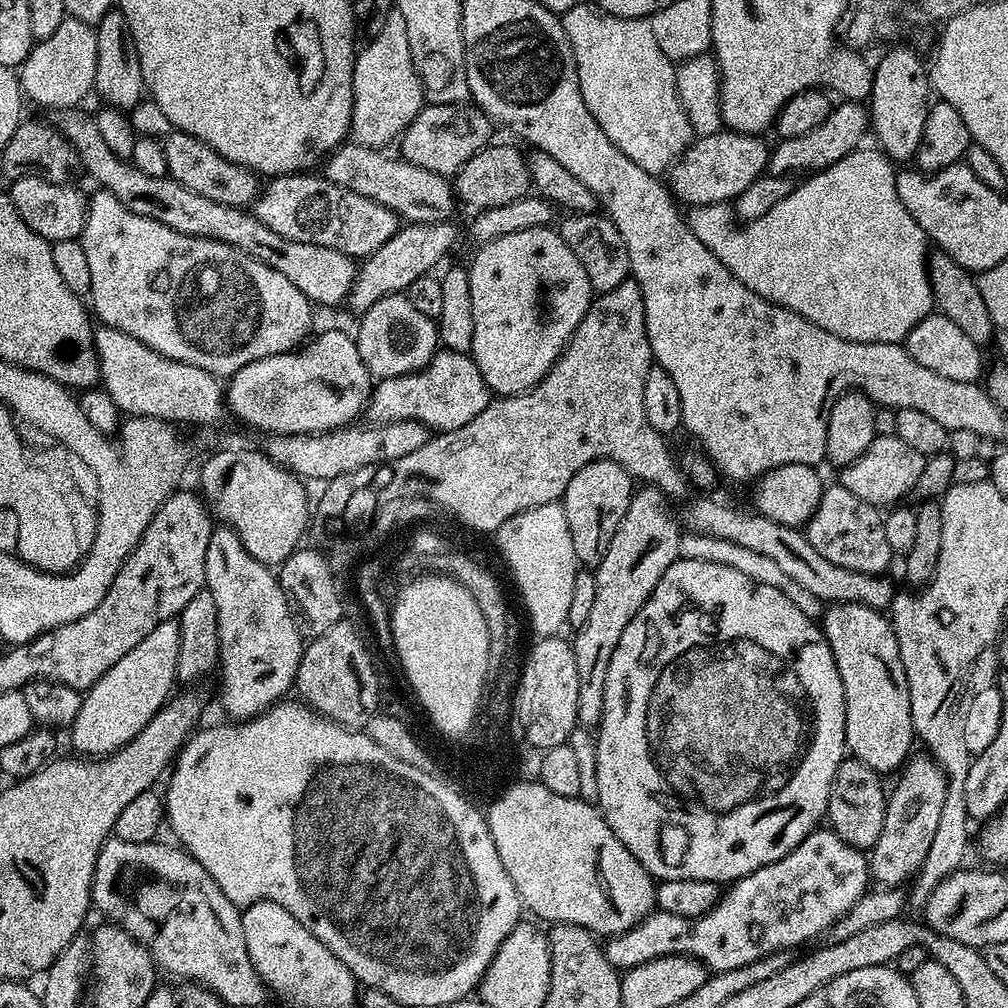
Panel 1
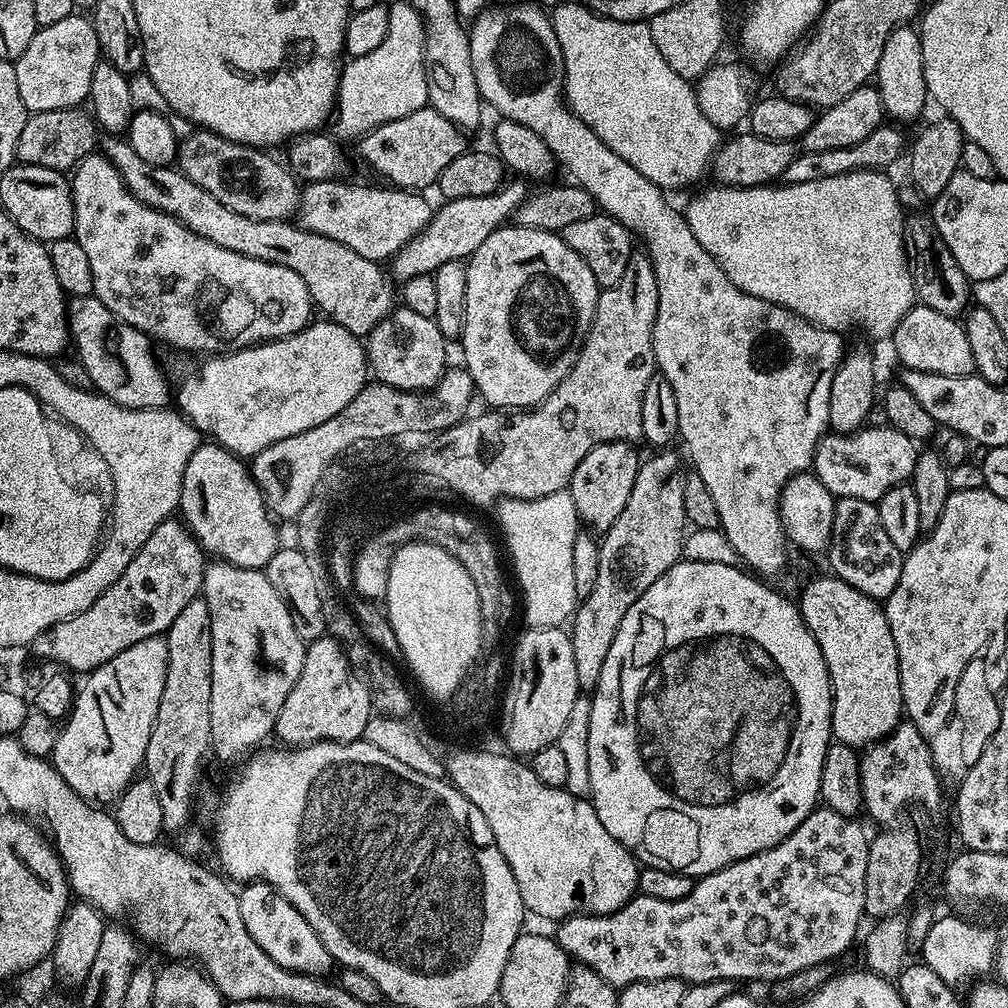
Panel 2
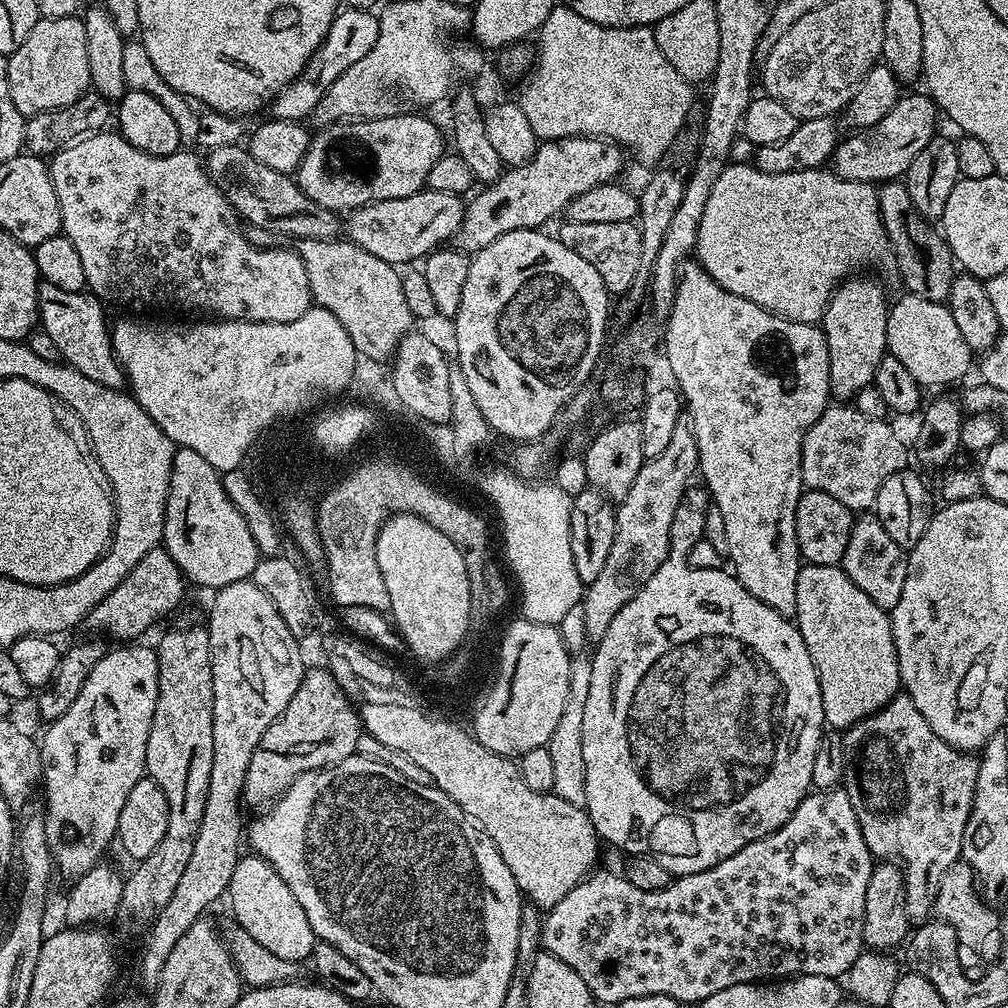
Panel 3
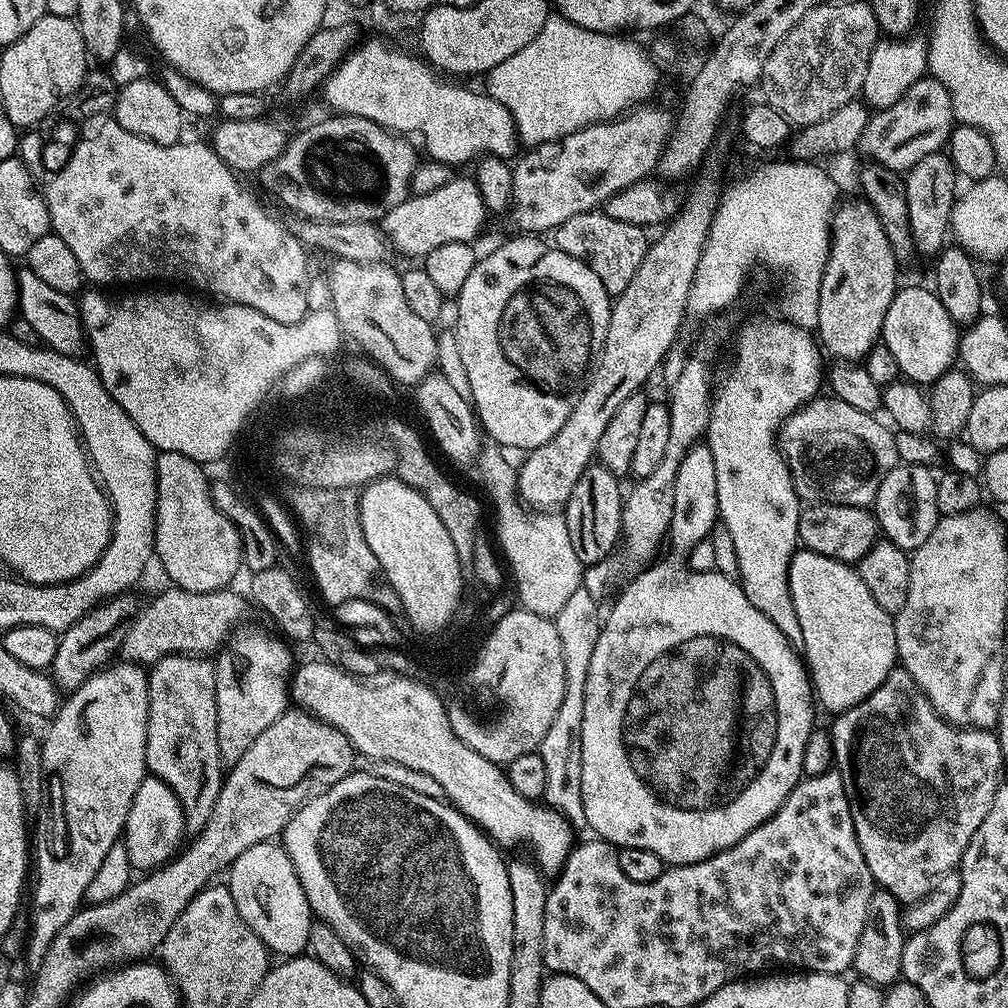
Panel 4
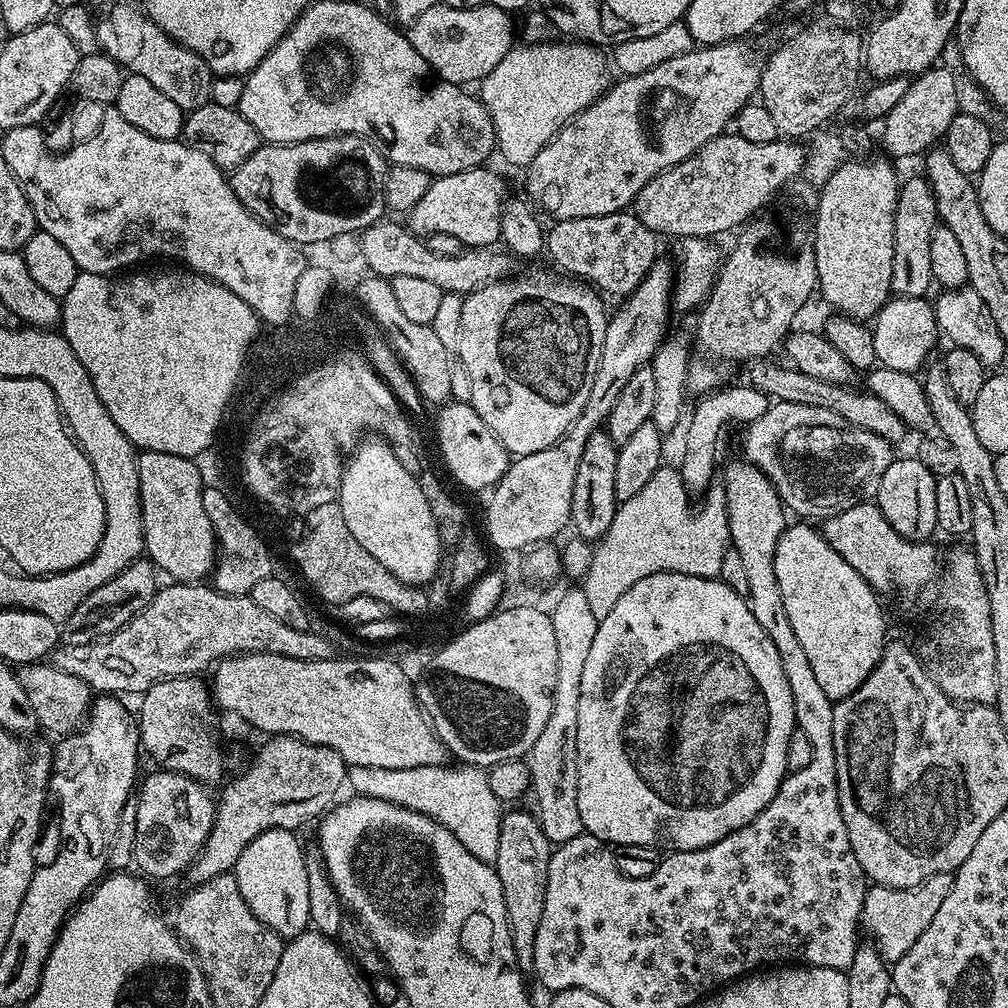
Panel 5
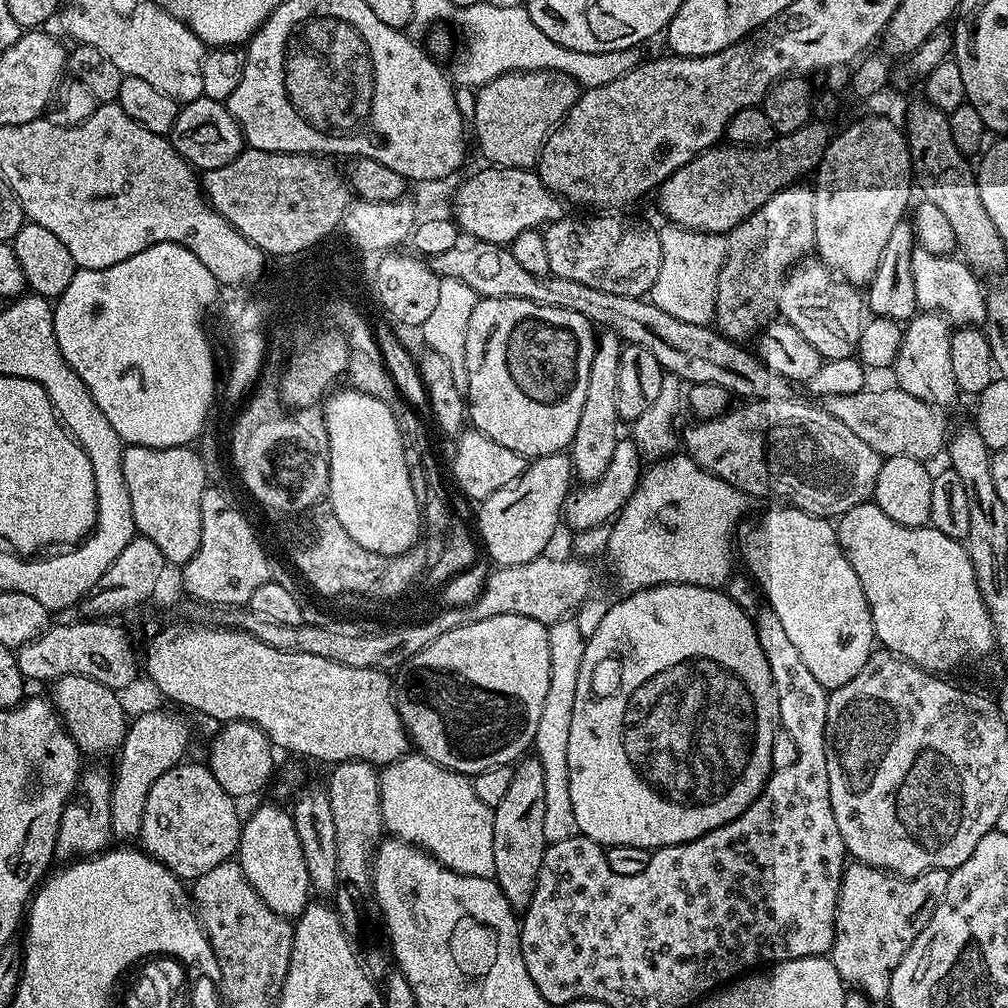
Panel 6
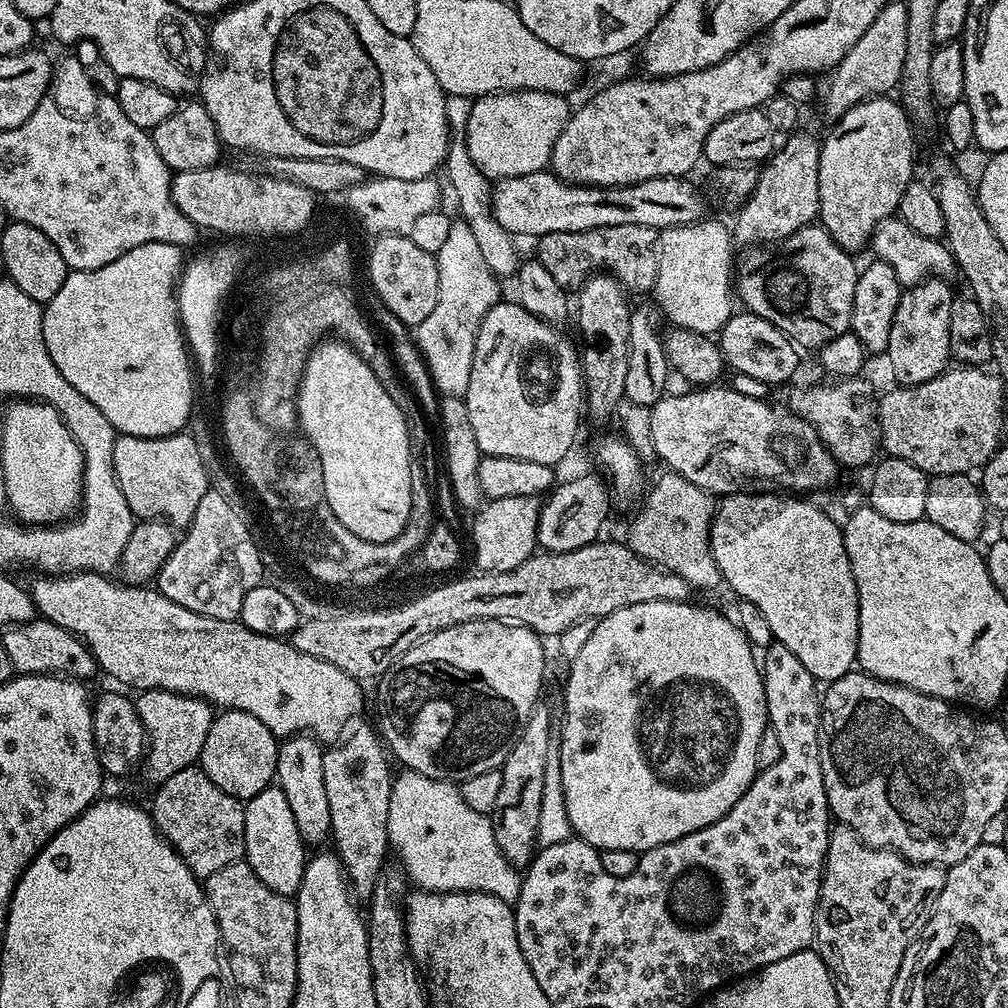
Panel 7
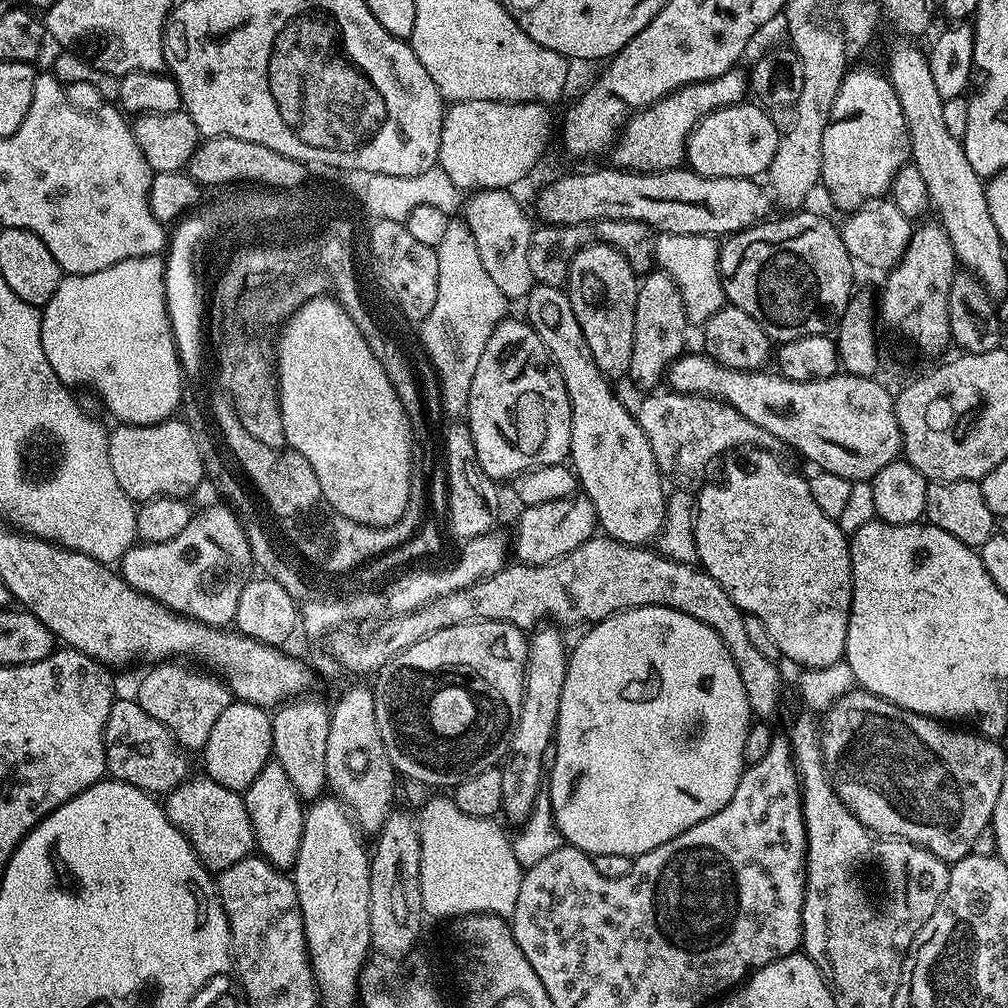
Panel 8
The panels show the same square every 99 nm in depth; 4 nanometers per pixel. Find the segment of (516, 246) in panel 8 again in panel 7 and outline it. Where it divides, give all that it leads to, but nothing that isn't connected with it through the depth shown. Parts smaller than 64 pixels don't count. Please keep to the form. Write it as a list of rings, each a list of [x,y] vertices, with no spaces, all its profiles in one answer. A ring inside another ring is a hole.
[[[447,95],[446,116],[449,132],[448,152],[444,163],[444,171],[454,190],[460,208],[459,215],[470,226],[470,230],[477,239],[478,250],[485,258],[486,264],[490,266],[497,277],[505,278],[515,275],[516,269],[520,265],[520,257],[514,248],[515,241],[511,233],[507,232],[504,227],[500,226],[491,214],[492,184],[478,166],[474,165],[474,160],[470,156],[469,147],[466,146],[466,129],[470,120],[470,110],[472,109],[473,99],[464,95]]]

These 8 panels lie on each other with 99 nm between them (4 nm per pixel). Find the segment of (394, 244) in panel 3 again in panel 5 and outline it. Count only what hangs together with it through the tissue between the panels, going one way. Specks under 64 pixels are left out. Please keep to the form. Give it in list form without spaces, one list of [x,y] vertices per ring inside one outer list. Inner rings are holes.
[[[488,166],[471,168],[458,174],[435,177],[422,202],[418,202],[418,206],[407,213],[406,220],[412,231],[421,237],[454,234],[462,246],[486,248],[499,241],[500,211],[505,199],[502,177],[495,176]]]

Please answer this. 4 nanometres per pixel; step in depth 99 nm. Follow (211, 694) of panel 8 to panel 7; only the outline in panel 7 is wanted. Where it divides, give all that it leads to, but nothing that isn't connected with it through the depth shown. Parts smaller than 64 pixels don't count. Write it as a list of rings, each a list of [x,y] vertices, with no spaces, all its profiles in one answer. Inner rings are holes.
[[[149,688],[139,693],[134,703],[138,718],[144,727],[146,751],[142,761],[142,772],[152,783],[159,786],[178,770],[193,767],[199,761],[214,717],[213,705],[199,696],[183,696],[161,688]]]

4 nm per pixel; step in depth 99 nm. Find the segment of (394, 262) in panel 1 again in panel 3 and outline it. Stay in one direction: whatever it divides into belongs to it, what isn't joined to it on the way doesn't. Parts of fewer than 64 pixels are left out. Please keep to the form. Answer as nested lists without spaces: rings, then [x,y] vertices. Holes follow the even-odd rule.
[[[590,136],[543,141],[525,164],[501,172],[494,183],[481,187],[481,192],[467,201],[464,221],[454,237],[455,247],[475,254],[490,246],[494,238],[510,234],[510,230],[539,229],[559,212],[561,215],[578,194],[586,194],[586,190],[594,190],[594,186],[613,183],[624,168],[623,155],[619,144]]]

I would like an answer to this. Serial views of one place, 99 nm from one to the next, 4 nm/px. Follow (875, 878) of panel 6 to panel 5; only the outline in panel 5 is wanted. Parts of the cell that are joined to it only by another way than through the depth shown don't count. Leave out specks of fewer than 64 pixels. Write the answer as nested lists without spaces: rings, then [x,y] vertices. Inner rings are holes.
[[[943,872],[926,878],[926,882],[913,888],[869,887],[860,915],[862,928],[865,933],[869,932],[872,935],[869,936],[871,943],[875,944],[885,960],[889,962],[900,960],[908,953],[910,946],[914,946],[914,942],[922,938],[926,926],[930,926],[934,914],[938,914],[946,894],[950,894],[952,878],[953,873]]]

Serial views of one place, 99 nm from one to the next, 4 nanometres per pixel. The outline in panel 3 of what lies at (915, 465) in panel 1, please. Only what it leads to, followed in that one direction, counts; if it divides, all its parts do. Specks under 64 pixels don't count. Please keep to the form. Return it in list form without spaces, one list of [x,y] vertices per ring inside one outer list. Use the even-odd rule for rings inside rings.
[[[844,402],[825,408],[802,442],[805,489],[830,494],[830,498],[838,498],[842,506],[853,510],[871,509],[882,482],[905,467],[904,444],[890,425],[888,420],[866,418],[855,406]]]

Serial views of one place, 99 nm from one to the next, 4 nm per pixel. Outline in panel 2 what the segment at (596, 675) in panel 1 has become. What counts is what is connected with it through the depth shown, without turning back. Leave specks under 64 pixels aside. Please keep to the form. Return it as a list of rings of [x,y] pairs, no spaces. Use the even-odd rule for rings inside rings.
[[[660,450],[641,463],[634,478],[634,490],[626,498],[622,514],[603,533],[598,558],[598,582],[594,590],[577,607],[571,617],[570,635],[574,650],[574,670],[578,670],[581,689],[595,689],[598,674],[602,674],[602,662],[626,610],[643,592],[650,590],[670,566],[682,556],[682,533],[686,528],[684,515],[684,476],[680,472],[680,460],[672,450]]]

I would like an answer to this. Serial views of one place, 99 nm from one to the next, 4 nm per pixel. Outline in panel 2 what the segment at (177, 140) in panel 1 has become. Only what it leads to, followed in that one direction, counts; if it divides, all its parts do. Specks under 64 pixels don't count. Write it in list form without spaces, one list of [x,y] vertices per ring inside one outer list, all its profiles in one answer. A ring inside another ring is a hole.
[[[192,130],[188,137],[179,141],[176,149],[179,171],[210,190],[222,206],[234,210],[234,214],[246,214],[255,220],[288,220],[297,215],[300,206],[301,185],[283,163],[280,164],[267,151],[252,148],[222,138],[207,130]]]

